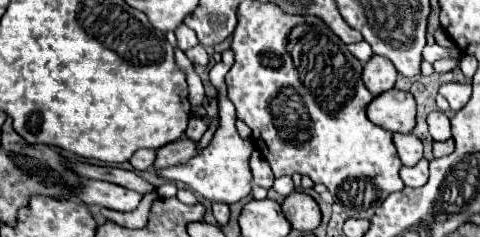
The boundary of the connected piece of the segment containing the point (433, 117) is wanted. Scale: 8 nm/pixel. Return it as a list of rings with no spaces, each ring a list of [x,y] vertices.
[[[432,112],[428,116],[428,128],[434,140],[446,140],[452,136],[452,126],[444,112]]]

